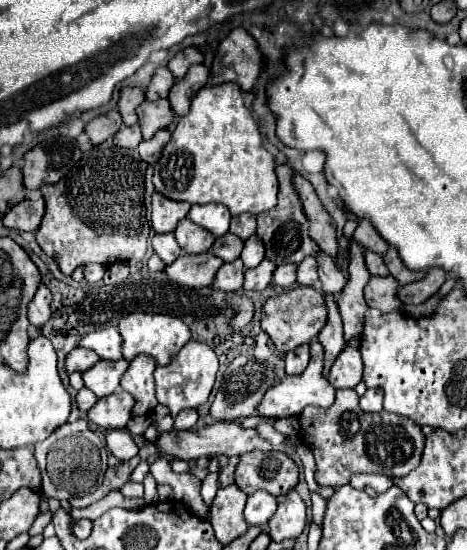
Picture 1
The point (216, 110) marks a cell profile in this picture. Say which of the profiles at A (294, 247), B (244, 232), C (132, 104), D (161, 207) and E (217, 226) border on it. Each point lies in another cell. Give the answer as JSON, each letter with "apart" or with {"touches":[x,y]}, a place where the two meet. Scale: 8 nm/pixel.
{"A":{"touches":[277,193]},"B":{"touches":[245,213]},"C":"apart","D":{"touches":[173,199]},"E":{"touches":[216,203]}}

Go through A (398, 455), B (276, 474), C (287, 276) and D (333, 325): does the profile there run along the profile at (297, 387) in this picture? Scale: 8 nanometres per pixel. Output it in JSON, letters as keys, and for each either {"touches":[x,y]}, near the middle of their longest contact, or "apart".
{"A":{"touches":[318,406]},"B":"apart","C":"apart","D":{"touches":[323,358]}}

